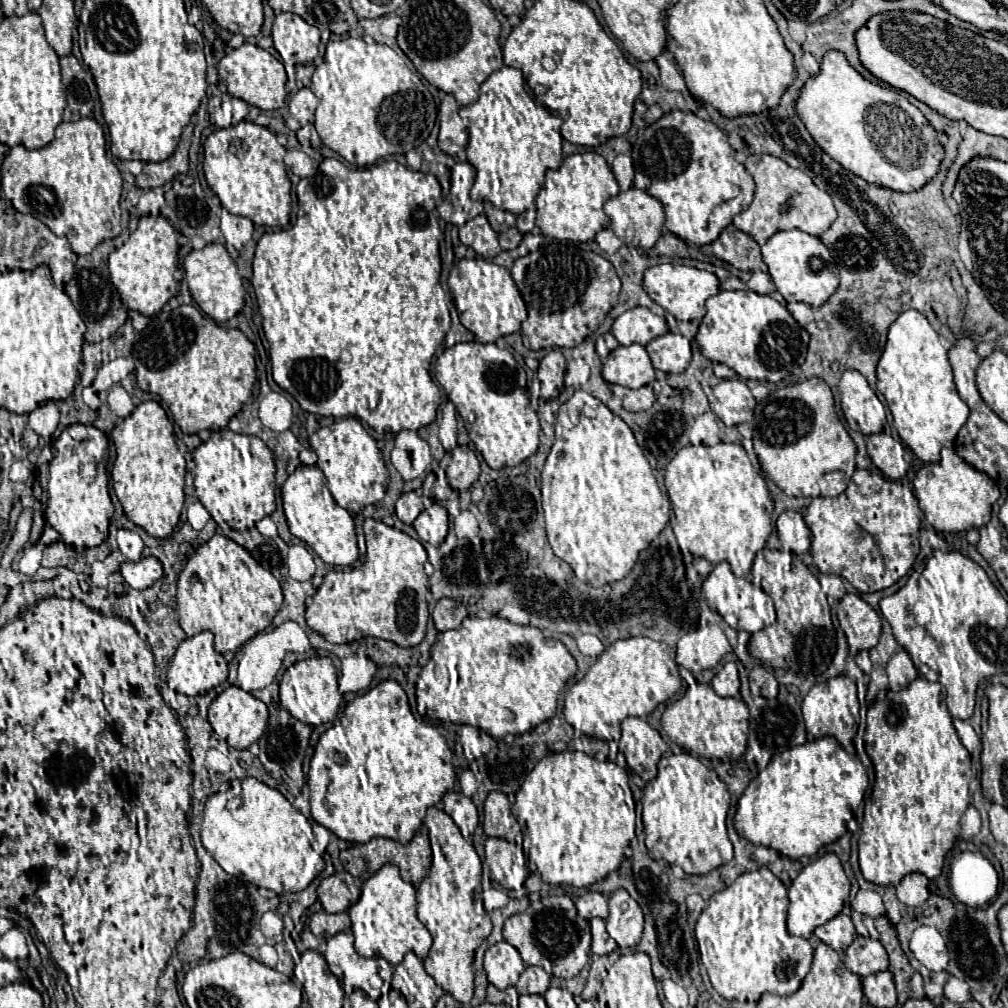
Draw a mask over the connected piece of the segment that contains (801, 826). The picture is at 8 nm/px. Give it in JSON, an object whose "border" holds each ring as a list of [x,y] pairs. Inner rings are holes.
{"border":[[[826,736],[820,740],[812,740],[776,754],[770,764],[748,784],[738,800],[734,828],[738,836],[750,840],[754,846],[762,844],[774,848],[786,858],[800,860],[802,856],[814,856],[822,846],[846,834],[846,818],[850,818],[850,810],[854,810],[854,806],[862,802],[866,786],[868,776],[858,756],[848,754],[836,738]]]}

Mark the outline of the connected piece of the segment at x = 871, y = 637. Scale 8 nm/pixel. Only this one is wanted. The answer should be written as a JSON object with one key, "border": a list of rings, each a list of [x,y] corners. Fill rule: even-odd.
{"border":[[[846,594],[836,610],[840,628],[844,630],[850,646],[850,656],[862,650],[870,650],[878,644],[882,634],[880,616],[860,596]]]}

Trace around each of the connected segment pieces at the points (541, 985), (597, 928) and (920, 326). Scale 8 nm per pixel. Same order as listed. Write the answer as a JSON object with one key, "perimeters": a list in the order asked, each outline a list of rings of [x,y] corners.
{"perimeters":[[[[528,966],[516,984],[516,990],[520,994],[544,994],[550,986],[550,976],[536,966]]],[[[592,918],[590,926],[592,926],[592,954],[604,956],[604,954],[610,954],[612,950],[616,950],[618,944],[608,936],[606,924],[602,918]]],[[[906,310],[890,326],[888,342],[878,364],[876,390],[886,398],[898,436],[922,462],[940,462],[940,450],[952,448],[958,430],[968,420],[968,406],[958,396],[948,350],[918,310]]]]}

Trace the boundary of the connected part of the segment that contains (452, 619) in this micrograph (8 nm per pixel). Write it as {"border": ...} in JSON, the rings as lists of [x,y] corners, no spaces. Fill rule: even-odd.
{"border":[[[450,598],[438,600],[432,610],[432,620],[434,620],[434,626],[438,632],[460,628],[460,624],[466,616],[468,616],[466,606],[462,602],[450,600]]]}

